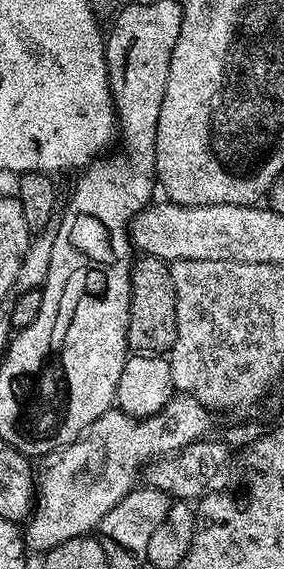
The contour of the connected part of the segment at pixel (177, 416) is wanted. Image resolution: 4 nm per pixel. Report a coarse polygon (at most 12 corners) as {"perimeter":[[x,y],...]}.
{"perimeter":[[174,396],[108,409],[44,458],[23,529],[48,551],[92,534],[150,462],[210,436]]}

